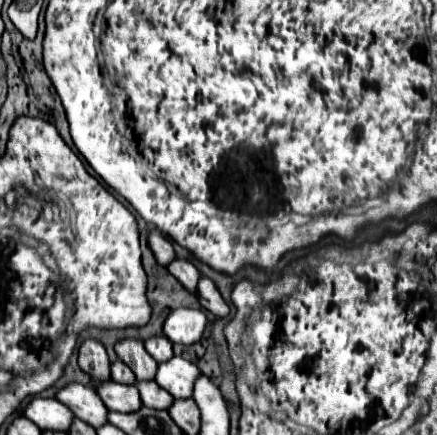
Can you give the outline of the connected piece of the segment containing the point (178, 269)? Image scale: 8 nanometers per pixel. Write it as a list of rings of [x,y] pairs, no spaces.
[[[174,259],[170,265],[168,265],[168,271],[190,291],[190,293],[196,293],[198,289],[198,281],[200,281],[200,273],[198,269],[184,261],[184,259]]]

